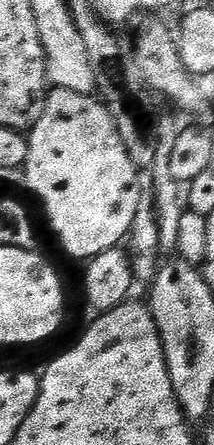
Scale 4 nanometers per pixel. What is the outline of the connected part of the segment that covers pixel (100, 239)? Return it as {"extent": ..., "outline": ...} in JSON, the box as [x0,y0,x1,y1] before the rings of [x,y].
{"extent":[23,87,138,255],"outline":[[[61,87],[49,90],[42,117],[30,128],[26,138],[28,156],[23,172],[30,174],[31,187],[35,187],[47,199],[53,222],[68,244],[68,250],[76,255],[91,255],[92,252],[106,253],[119,248],[127,240],[138,208],[137,169],[131,163],[126,145],[119,136],[114,117],[101,100]]]}

